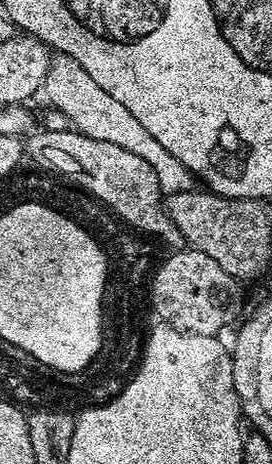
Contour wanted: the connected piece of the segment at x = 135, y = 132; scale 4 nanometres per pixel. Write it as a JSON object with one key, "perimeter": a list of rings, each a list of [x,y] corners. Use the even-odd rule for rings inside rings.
{"perimeter":[[[55,54],[48,66],[43,88],[50,101],[48,103],[67,117],[73,128],[79,133],[92,139],[98,139],[98,141],[114,143],[146,160],[154,169],[159,187],[165,196],[169,197],[191,190],[192,176],[188,168],[170,155],[170,151],[166,151],[154,139],[150,131],[147,131],[146,127],[143,127],[142,123],[138,122],[138,119],[118,99],[99,87],[77,60],[64,54]]]}

